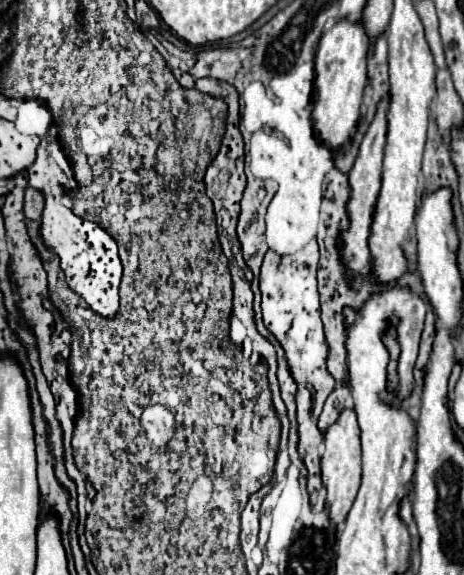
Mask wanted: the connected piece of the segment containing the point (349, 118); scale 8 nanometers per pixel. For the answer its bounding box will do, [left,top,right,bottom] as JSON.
[313,18,369,150]

